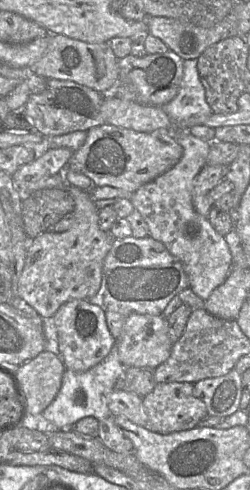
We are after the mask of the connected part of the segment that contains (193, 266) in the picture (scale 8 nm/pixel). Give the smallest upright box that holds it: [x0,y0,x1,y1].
[130,130,232,301]

